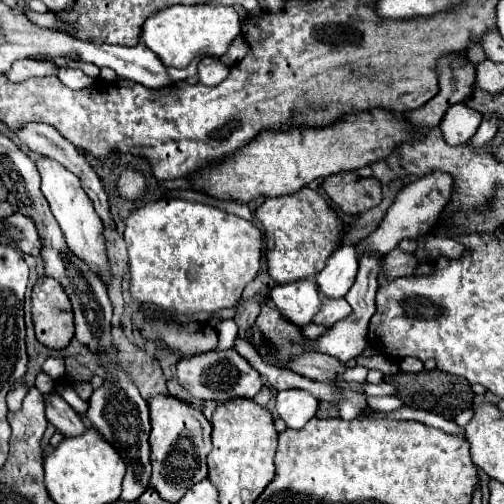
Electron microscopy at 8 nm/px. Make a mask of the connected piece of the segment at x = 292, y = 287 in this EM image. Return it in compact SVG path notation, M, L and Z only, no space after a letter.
M300 279L286 285L276 285L270 291L270 301L282 313L284 319L304 327L312 321L312 315L318 313L322 295L314 279Z

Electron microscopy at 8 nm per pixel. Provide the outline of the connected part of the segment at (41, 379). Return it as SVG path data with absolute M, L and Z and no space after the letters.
M40 372L35 380L35 387L42 393L50 393L54 390L55 381L45 374L44 372Z

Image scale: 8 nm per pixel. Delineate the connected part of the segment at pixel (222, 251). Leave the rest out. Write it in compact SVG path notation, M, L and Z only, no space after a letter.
M160 199L134 209L126 219L124 239L130 257L130 293L140 303L154 303L170 313L214 313L234 307L244 287L260 269L262 233L260 229L224 209L184 199Z

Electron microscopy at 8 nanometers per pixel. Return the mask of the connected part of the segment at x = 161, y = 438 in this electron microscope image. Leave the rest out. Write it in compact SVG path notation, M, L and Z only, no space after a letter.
M154 395L148 399L152 433L150 433L150 461L152 461L152 477L150 485L160 493L162 499L170 503L178 503L184 493L208 477L206 457L210 453L210 433L212 425L202 415L200 407L180 401L170 395Z

